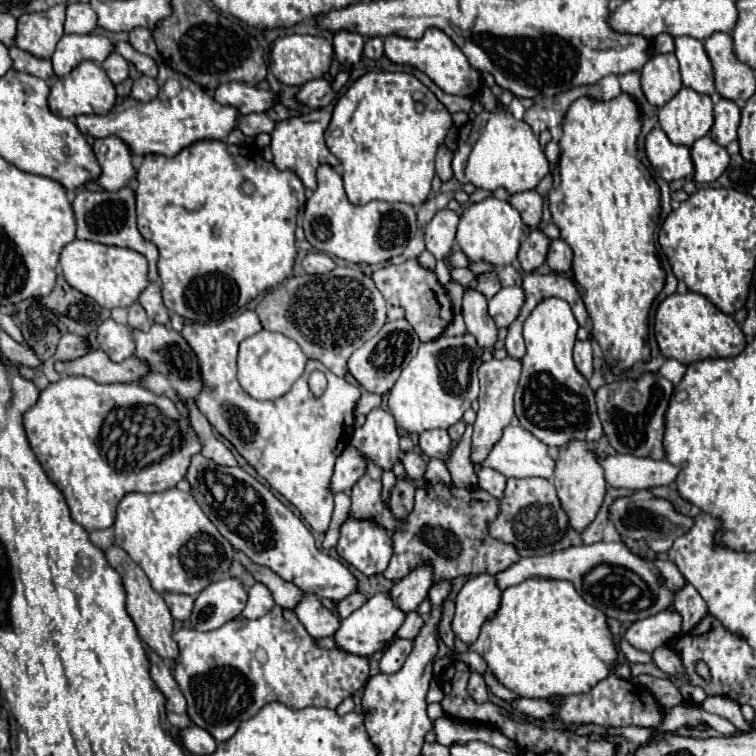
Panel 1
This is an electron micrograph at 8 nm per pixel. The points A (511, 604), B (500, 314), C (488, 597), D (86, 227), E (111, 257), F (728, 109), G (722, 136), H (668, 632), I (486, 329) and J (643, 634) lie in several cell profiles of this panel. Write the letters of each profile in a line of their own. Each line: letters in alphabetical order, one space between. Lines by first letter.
A
B
C
D
E
F G
H J
I

